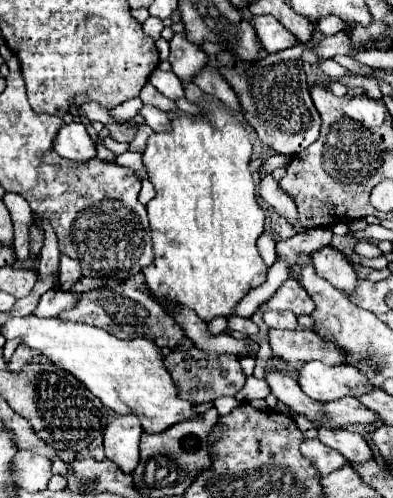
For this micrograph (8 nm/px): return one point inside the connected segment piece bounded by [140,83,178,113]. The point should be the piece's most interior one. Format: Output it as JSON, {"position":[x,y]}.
{"position":[149,94]}

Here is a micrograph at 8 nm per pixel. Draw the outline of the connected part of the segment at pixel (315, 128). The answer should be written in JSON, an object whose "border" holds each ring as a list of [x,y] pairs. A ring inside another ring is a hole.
{"border":[[[294,45],[290,49],[284,49],[274,55],[266,55],[264,59],[250,65],[250,87],[248,77],[244,73],[238,73],[236,69],[222,67],[220,73],[226,77],[226,81],[236,91],[246,123],[258,133],[258,137],[276,153],[284,155],[296,155],[298,151],[306,149],[310,143],[314,143],[320,135],[320,115],[310,101],[308,83],[304,77],[300,55],[310,45]]]}

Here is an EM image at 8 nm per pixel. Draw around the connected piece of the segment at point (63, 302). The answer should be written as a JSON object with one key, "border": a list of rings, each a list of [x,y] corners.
{"border":[[[50,289],[44,293],[44,297],[40,299],[40,305],[32,311],[32,315],[36,317],[56,317],[60,311],[74,307],[78,301],[78,295],[74,293],[66,293],[66,291],[58,291],[58,289]]]}

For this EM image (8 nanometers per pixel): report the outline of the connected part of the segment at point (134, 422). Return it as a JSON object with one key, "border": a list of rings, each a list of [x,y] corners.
{"border":[[[134,415],[116,417],[104,431],[106,459],[116,463],[124,473],[132,473],[138,465],[138,443],[142,425]]]}

